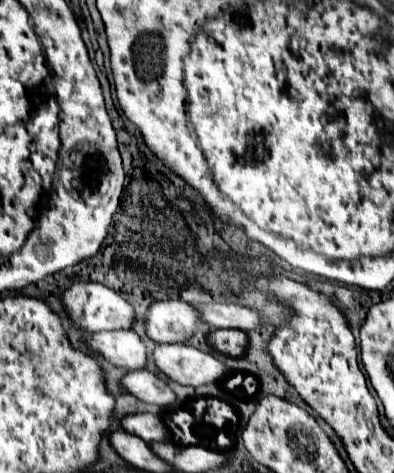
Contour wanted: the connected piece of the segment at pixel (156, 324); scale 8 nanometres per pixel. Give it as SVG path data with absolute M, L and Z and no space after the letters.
M182 300L154 302L146 318L146 332L152 340L164 344L186 342L200 324L200 314L194 306Z

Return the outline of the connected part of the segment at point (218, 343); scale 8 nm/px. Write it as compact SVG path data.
M214 330L208 334L208 342L218 352L232 356L232 358L240 358L246 354L250 338L242 330Z

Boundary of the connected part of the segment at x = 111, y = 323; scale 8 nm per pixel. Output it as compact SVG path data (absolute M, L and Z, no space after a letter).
M74 284L62 294L62 302L68 308L68 314L74 324L90 330L90 332L100 332L100 330L116 330L116 328L132 328L136 322L134 308L114 290L106 288L104 284Z

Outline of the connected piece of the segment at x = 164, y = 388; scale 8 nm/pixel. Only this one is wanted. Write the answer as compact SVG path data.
M132 370L122 378L122 386L140 398L142 402L156 404L156 406L172 406L176 402L174 390L166 384L160 374L150 370Z

